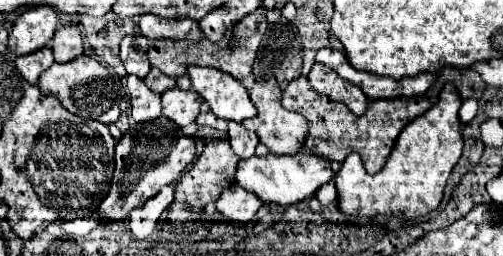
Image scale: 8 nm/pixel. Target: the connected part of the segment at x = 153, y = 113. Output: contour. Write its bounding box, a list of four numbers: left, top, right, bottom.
[128,75,162,123]

